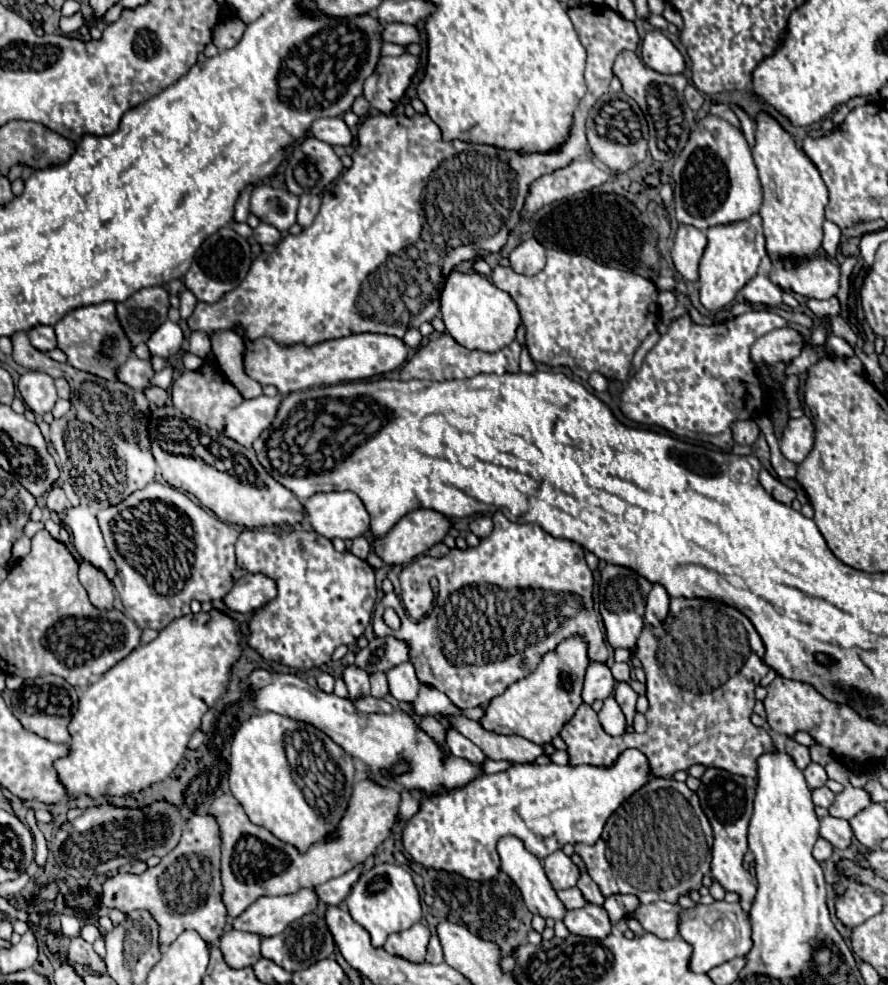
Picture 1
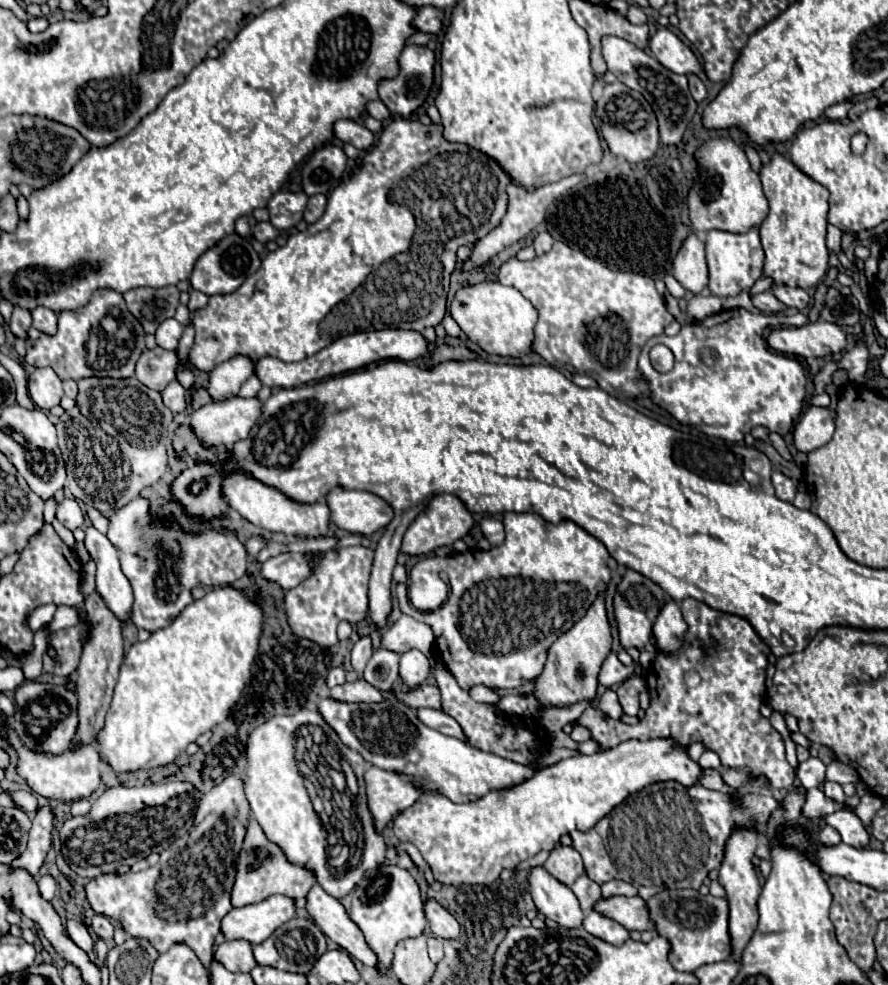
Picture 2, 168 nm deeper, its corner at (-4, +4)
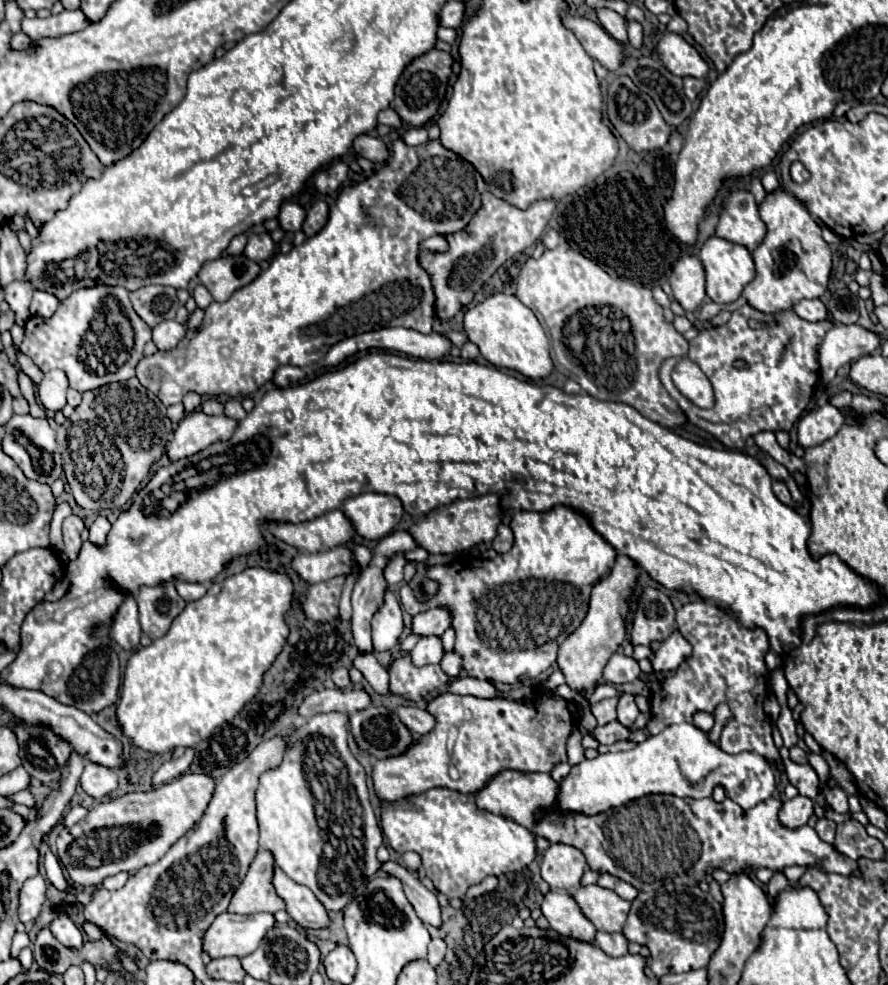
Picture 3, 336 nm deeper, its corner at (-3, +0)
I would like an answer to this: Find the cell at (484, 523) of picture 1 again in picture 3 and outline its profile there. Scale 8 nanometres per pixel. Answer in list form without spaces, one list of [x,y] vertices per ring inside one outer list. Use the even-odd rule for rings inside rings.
[[[500,524],[498,526],[498,536],[494,538],[494,550],[496,552],[508,552],[514,544],[514,534],[512,534],[512,528],[506,526],[506,524]]]

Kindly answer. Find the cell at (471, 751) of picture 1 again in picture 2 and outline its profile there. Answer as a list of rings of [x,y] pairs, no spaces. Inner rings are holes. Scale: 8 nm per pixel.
[[[421,708],[417,710],[417,716],[423,724],[427,724],[429,728],[433,730],[439,730],[441,734],[445,736],[453,736],[453,738],[459,738],[463,742],[467,742],[467,736],[463,732],[463,728],[457,724],[457,720],[453,720],[449,714],[445,712],[435,712],[431,708]]]

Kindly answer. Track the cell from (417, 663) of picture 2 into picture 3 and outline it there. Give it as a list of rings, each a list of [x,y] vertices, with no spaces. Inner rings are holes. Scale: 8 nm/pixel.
[[[422,636],[414,650],[410,652],[410,656],[418,666],[424,666],[428,662],[440,662],[444,656],[442,640],[438,636]]]

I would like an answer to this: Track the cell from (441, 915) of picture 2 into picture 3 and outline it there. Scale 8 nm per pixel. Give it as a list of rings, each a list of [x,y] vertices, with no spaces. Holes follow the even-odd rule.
[[[384,862],[382,864],[382,870],[390,876],[396,876],[400,878],[402,886],[404,886],[404,894],[408,898],[408,902],[414,906],[416,914],[420,916],[420,920],[428,926],[434,926],[438,928],[442,924],[442,918],[440,918],[440,904],[434,896],[434,892],[430,892],[414,874],[410,874],[404,866],[400,866],[398,862]]]

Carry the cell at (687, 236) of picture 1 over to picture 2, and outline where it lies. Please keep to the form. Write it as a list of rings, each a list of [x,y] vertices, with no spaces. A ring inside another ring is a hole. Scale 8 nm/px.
[[[689,234],[673,260],[673,276],[691,292],[699,294],[707,286],[705,244],[701,236]]]

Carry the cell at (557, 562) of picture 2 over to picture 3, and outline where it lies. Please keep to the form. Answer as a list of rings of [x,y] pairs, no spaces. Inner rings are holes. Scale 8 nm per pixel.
[[[554,506],[548,512],[520,510],[512,516],[510,528],[516,542],[506,554],[498,554],[494,560],[460,558],[448,566],[434,566],[432,578],[438,582],[438,592],[432,598],[414,600],[414,592],[408,584],[400,589],[402,610],[406,610],[410,616],[436,606],[452,608],[452,628],[456,630],[454,650],[464,658],[464,670],[468,676],[504,684],[516,684],[524,678],[534,678],[556,662],[558,646],[582,624],[588,612],[592,586],[610,572],[618,554],[590,526],[590,520],[570,506]],[[524,580],[538,580],[548,584],[518,584]]]

